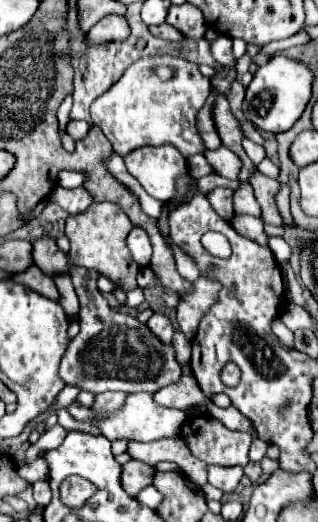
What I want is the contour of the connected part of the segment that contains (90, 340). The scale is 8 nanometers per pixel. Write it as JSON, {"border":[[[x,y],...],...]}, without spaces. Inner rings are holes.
{"border":[[[75,267],[71,279],[81,303],[79,309],[79,335],[69,343],[65,357],[61,361],[61,379],[71,385],[79,385],[83,391],[103,393],[103,391],[147,391],[155,393],[161,387],[175,383],[181,377],[181,367],[175,359],[173,345],[159,343],[145,323],[129,313],[113,311],[105,297],[97,289],[99,273]]]}

